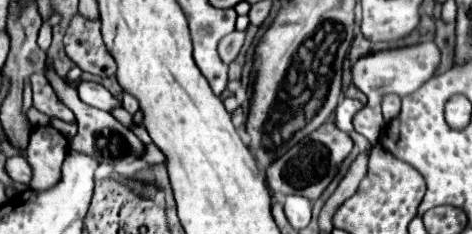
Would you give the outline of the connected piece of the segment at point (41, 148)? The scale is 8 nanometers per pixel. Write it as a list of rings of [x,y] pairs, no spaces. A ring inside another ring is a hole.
[[[36,127],[32,131],[26,157],[34,167],[30,189],[48,191],[62,177],[62,161],[68,151],[68,139],[54,127]]]

